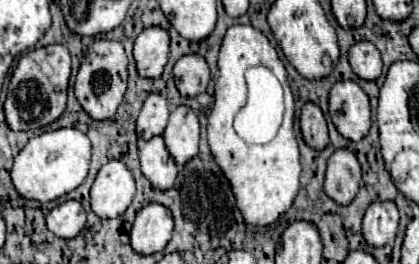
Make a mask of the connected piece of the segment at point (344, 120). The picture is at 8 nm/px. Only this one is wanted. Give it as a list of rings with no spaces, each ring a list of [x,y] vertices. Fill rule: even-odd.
[[[336,81],[330,89],[330,117],[336,129],[352,141],[360,141],[370,129],[370,101],[364,89],[352,81]]]

